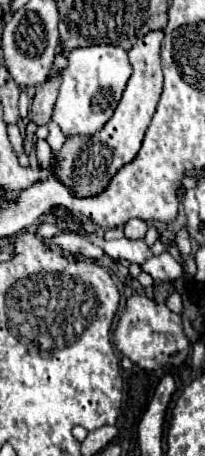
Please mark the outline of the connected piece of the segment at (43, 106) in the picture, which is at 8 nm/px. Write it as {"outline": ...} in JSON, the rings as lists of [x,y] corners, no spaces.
{"outline":[[[59,45],[59,51],[55,55],[55,61],[51,65],[49,77],[45,79],[45,83],[41,83],[37,87],[37,93],[31,101],[31,111],[29,111],[29,119],[35,121],[37,125],[47,125],[47,121],[51,119],[53,107],[55,107],[55,95],[59,89],[59,79],[61,79],[61,71],[67,67],[67,57],[63,53],[63,45]]]}

